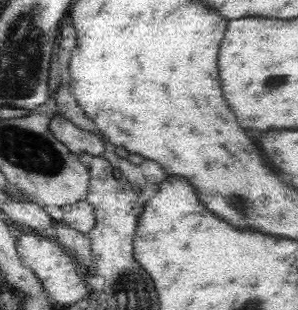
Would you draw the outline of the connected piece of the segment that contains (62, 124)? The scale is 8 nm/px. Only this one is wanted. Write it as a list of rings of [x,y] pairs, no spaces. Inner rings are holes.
[[[57,114],[50,122],[50,131],[63,142],[76,156],[89,154],[100,158],[104,152],[104,142],[91,131],[77,128],[70,120]]]

